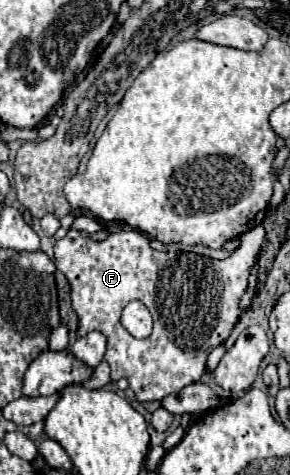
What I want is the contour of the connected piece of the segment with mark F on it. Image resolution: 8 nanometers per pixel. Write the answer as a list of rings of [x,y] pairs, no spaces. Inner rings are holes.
[[[257,225],[243,233],[243,243],[231,257],[217,261],[199,253],[155,251],[149,247],[149,239],[139,231],[111,233],[105,241],[97,243],[83,237],[79,231],[69,229],[69,233],[55,243],[55,265],[71,285],[71,305],[79,317],[77,337],[87,335],[89,331],[99,331],[107,337],[105,361],[111,367],[111,381],[125,377],[139,401],[161,401],[165,395],[179,393],[183,387],[199,381],[207,371],[209,351],[231,335],[231,329],[239,319],[239,297],[247,289],[249,269],[263,239],[265,229],[263,225]],[[135,299],[147,305],[155,321],[153,333],[147,339],[131,337],[119,321],[125,305]]]

